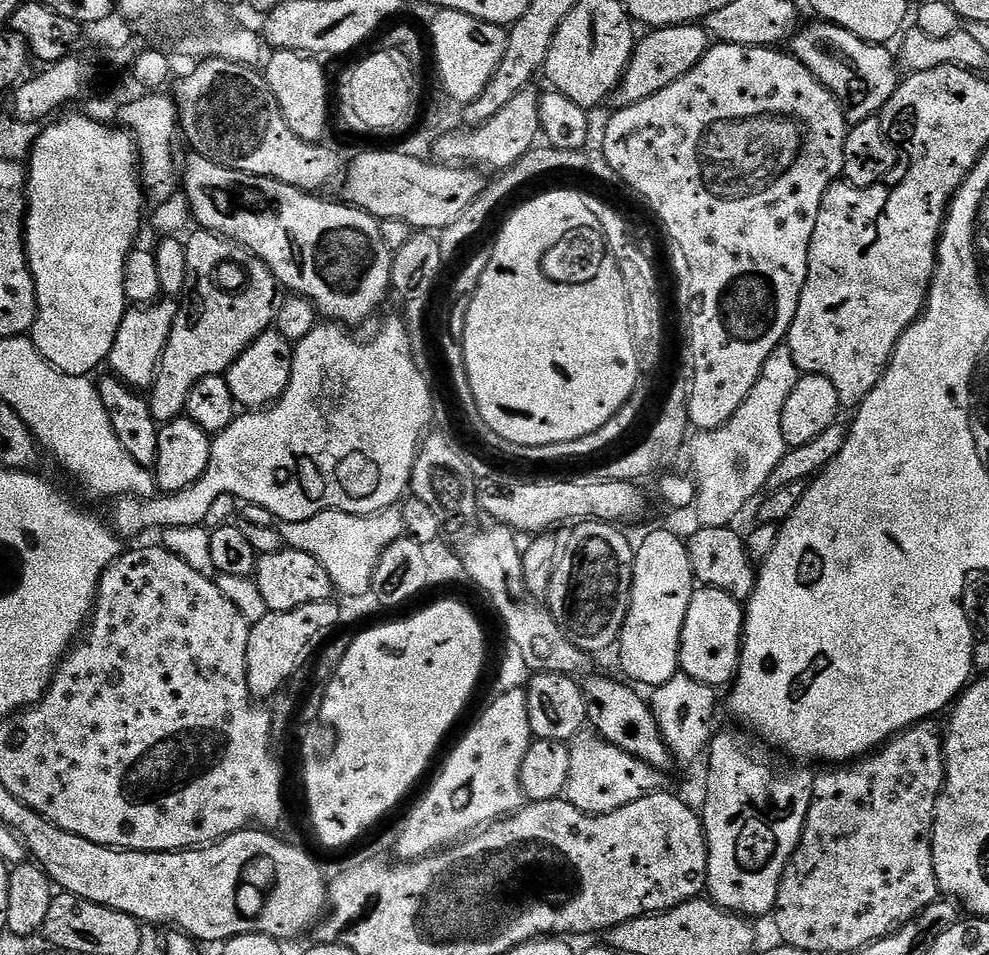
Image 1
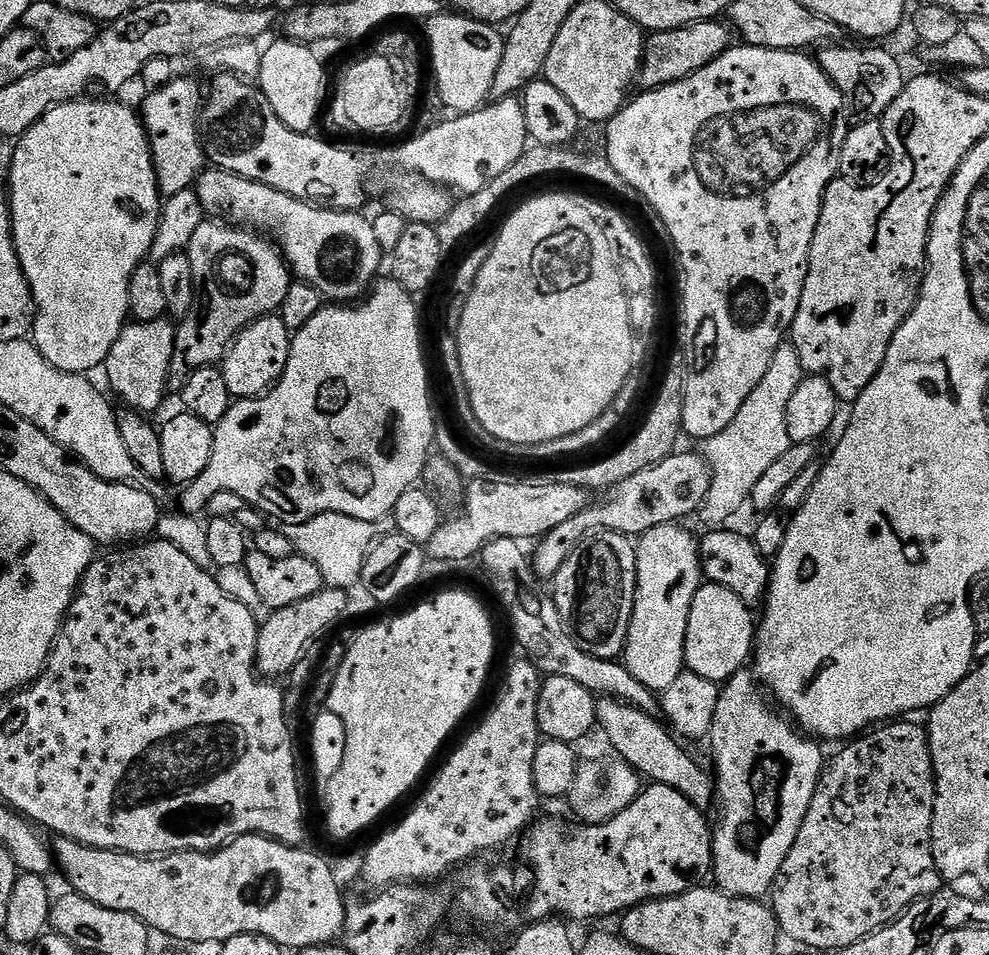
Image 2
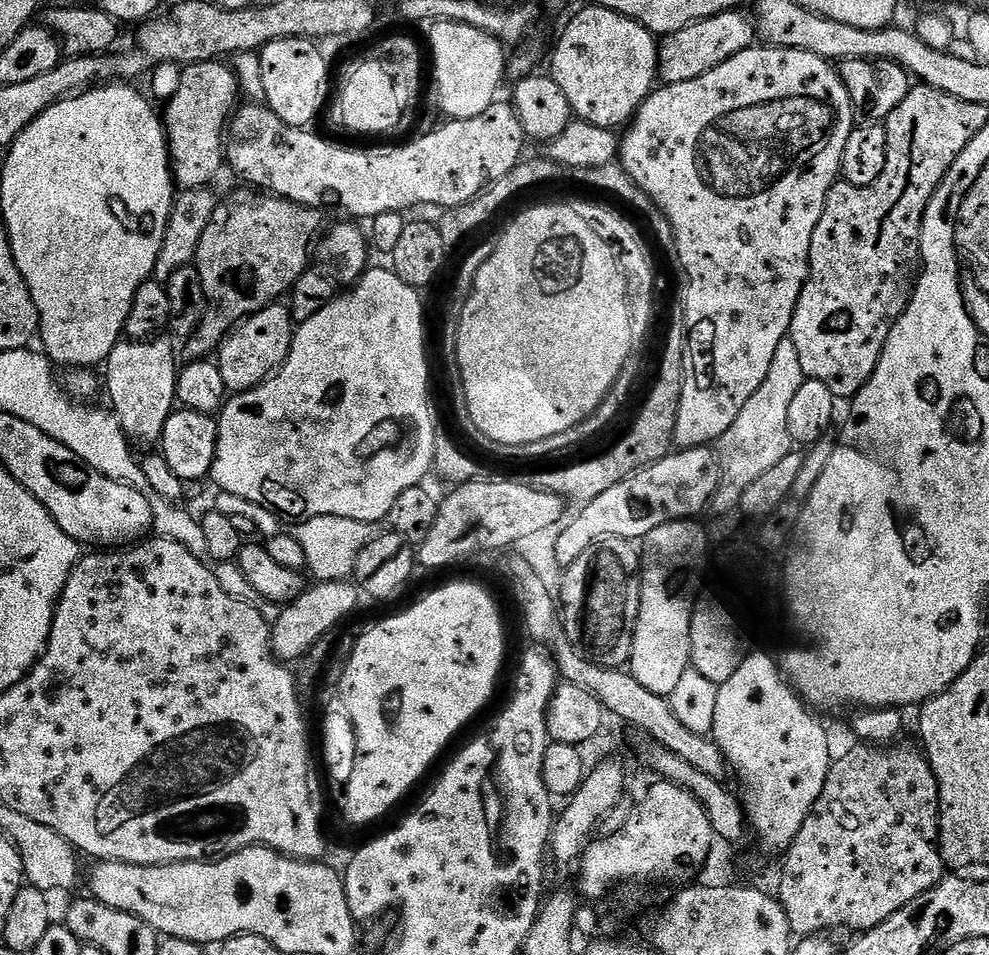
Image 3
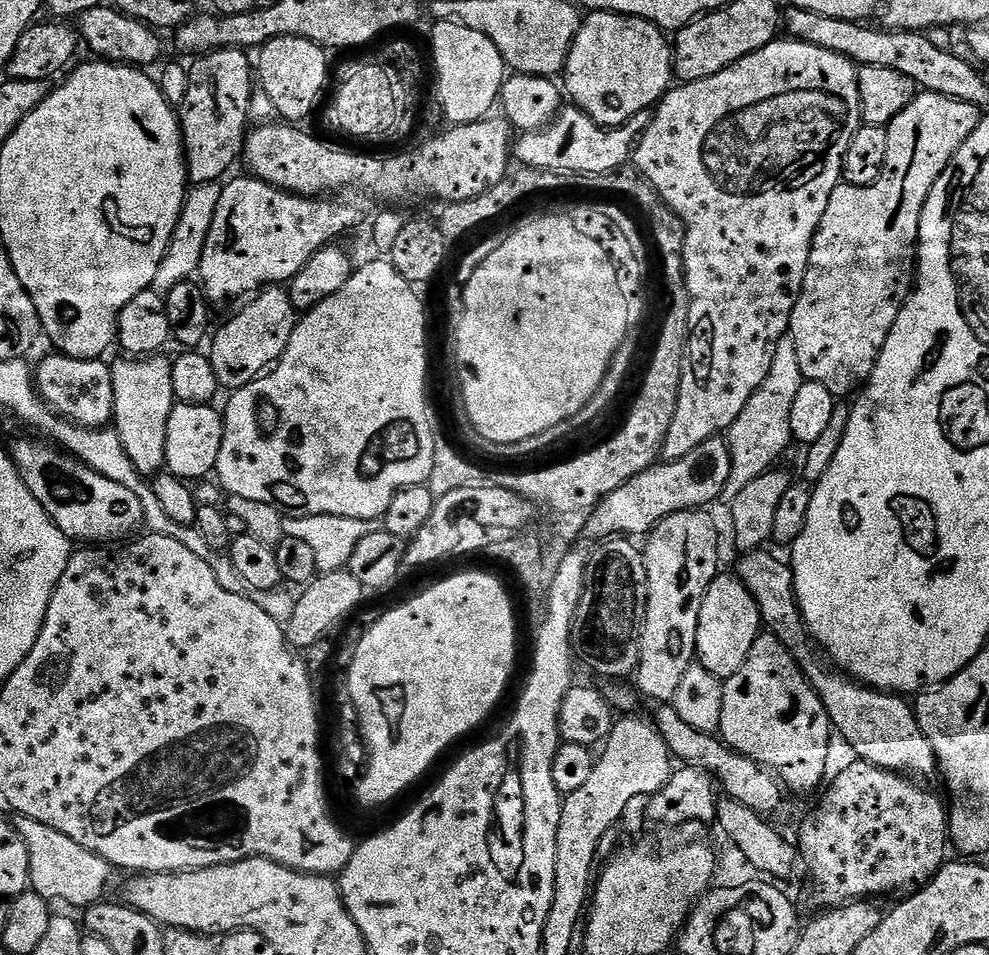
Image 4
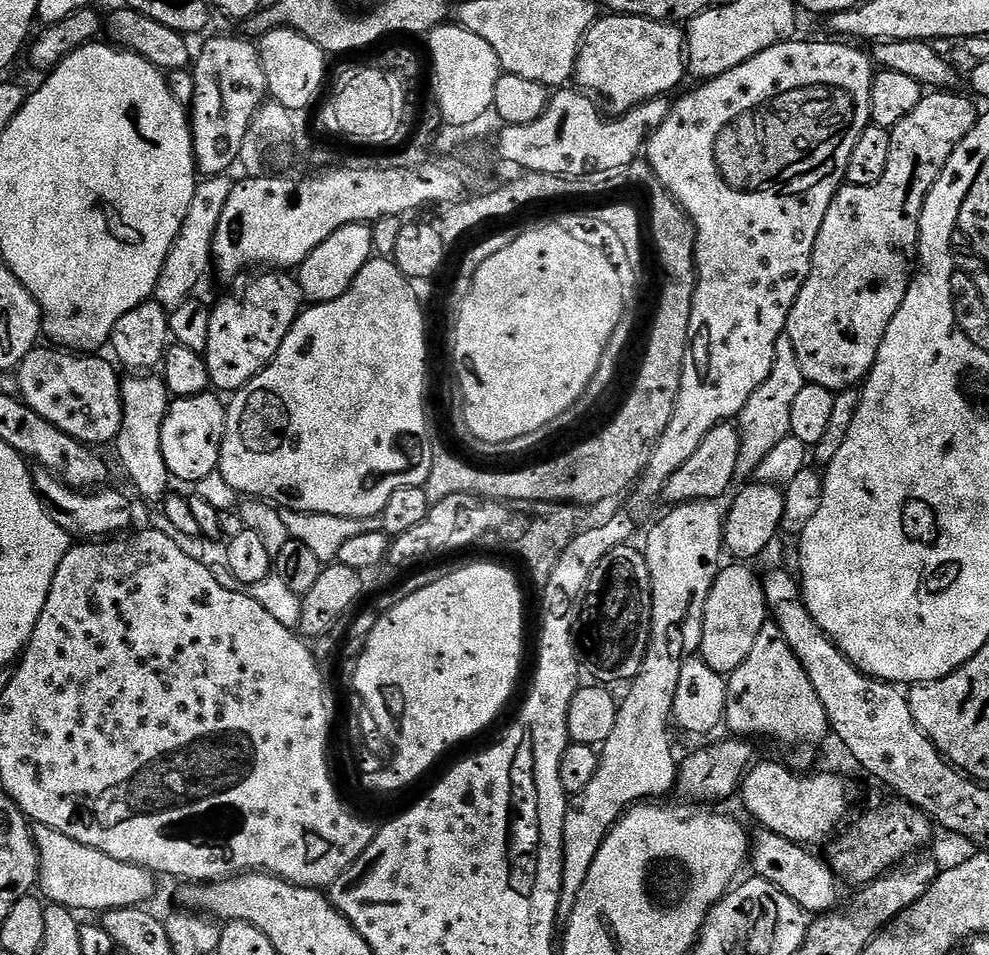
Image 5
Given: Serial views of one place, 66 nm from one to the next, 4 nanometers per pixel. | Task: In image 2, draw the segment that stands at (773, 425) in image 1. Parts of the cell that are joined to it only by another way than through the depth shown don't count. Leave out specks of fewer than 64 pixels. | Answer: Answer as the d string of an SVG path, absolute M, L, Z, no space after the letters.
M791 342L780 344L774 354L774 359L770 362L770 370L766 370L762 382L758 382L758 386L754 386L754 394L750 394L750 398L746 398L746 402L742 402L742 410L738 410L734 422L730 422L730 426L726 426L726 430L722 430L722 434L714 434L714 438L703 441L702 455L708 463L709 470L712 471L710 490L698 513L698 520L708 524L704 526L727 525L729 523L727 520L743 504L747 505L751 501L752 491L754 485L758 483L758 478L762 478L762 474L766 474L766 469L774 466L774 462L778 462L778 458L782 458L782 454L786 454L786 450L793 443L786 430L786 410L790 406L790 398L794 398L794 390L798 390L798 386L805 378L806 373L802 366L802 358L798 358L798 350Z

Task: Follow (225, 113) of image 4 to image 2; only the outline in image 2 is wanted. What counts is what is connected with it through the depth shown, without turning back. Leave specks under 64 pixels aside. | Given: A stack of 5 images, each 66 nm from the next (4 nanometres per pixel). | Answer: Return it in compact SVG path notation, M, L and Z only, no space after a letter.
M177 75L171 84L149 91L144 100L142 119L148 131L148 141L156 161L156 181L161 197L167 198L193 187L206 168L206 153L202 139L202 109L205 89L196 80Z

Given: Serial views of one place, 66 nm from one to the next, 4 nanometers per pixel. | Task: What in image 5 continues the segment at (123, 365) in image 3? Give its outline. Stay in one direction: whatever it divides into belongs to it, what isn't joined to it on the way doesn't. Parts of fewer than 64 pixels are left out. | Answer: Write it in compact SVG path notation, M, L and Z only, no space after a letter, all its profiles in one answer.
M132 374L120 386L122 398L122 426L114 441L120 468L144 500L163 501L169 495L170 477L166 458L162 458L162 422L170 403L170 393L163 379L156 374Z

